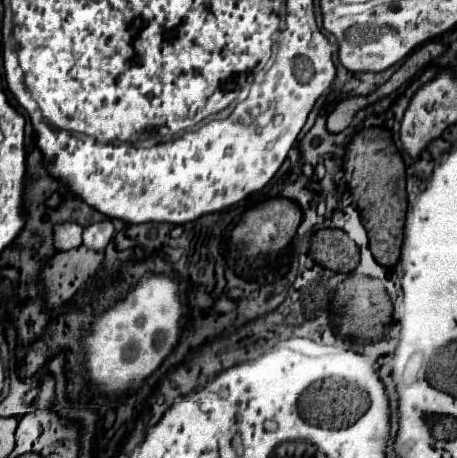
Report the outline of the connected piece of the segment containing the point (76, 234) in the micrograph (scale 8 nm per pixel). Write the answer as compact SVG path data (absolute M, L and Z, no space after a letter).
M58 223L54 227L56 251L70 251L82 243L82 227L78 223Z

